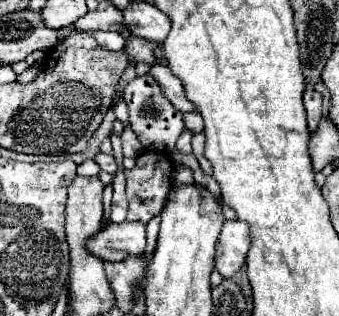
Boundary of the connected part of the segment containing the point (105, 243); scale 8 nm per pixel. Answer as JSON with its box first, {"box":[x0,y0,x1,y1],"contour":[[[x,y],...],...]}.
{"box":[87,222,145,262],"contour":[[[109,222],[87,242],[87,250],[107,262],[121,262],[127,256],[143,254],[145,226],[141,222]]]}

